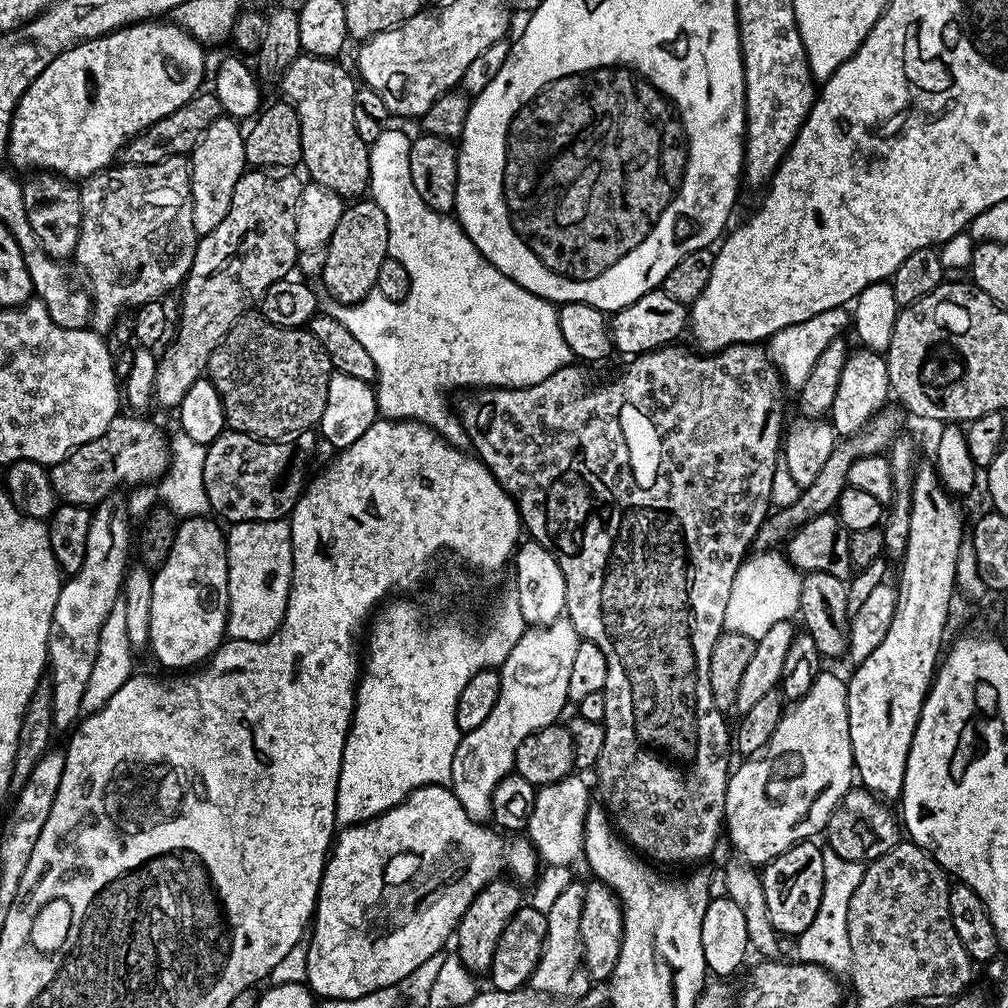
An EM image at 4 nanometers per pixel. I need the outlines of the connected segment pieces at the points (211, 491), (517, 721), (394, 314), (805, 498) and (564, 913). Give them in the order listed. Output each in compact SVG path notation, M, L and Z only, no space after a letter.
M312 430L293 435L290 442L260 440L246 433L224 431L214 443L207 445L208 453L202 470L209 509L213 513L216 511L215 515L221 521L228 520L229 525L262 522L263 520L283 520L291 517L300 493L306 487L304 467L307 466L308 459L311 458L312 451L316 448L316 440L318 444L317 433Z
M566 618L555 620L552 624L532 626L524 631L522 638L510 650L506 662L500 665L500 697L494 702L494 710L486 717L486 722L478 726L478 730L463 733L458 742L458 750L454 750L454 766L452 767L453 794L458 798L462 810L470 819L484 822L492 814L492 791L502 778L513 775L516 766L516 755L519 744L530 738L538 730L557 723L561 719L564 707L569 707L568 687L570 686L570 670L574 670L574 657L580 645L580 635Z
M389 126L386 130L382 130L382 134L378 134L378 138L368 150L368 157L370 158L370 199L378 206L382 206L382 214L386 214L388 251L394 259L402 262L402 266L406 266L406 274L410 274L410 282L412 283L410 294L402 302L390 302L390 298L382 298L382 294L374 290L361 304L333 303L332 308L330 308L330 315L338 318L338 322L342 322L342 326L346 326L350 330L350 334L354 334L354 338L358 338L358 342L362 342L362 346L366 346L370 358L374 358L374 366L376 367L374 387L376 389L376 406L379 415L389 420L417 420L419 424L426 424L429 428L433 428L448 443L460 446L466 440L464 427L460 425L457 413L453 409L452 412L448 409L448 400L444 397L447 392L452 392L455 388L464 388L460 390L529 388L546 378L550 378L550 374L554 374L558 369L573 363L574 357L570 346L566 346L566 338L562 338L562 330L558 328L557 305L551 300L544 300L530 290L518 286L518 282L514 282L506 274L502 274L502 270L495 268L478 250L478 246L474 246L474 242L466 235L459 220L451 215L430 210L430 206L426 206L426 202L422 202L422 197L414 186L414 178L410 178L410 146L412 142L413 137L411 135L407 136L402 129L396 128L396 126Z
M885 406L877 412L864 429L856 432L853 436L841 439L837 443L835 450L830 454L830 458L826 458L826 466L822 466L822 470L818 474L818 478L814 478L814 482L809 488L801 491L793 504L785 508L776 508L765 520L763 526L758 530L756 535L755 547L760 550L772 550L777 547L776 543L787 541L788 537L801 528L807 520L813 520L815 516L822 516L831 513L836 506L836 499L842 494L842 490L848 481L848 471L850 466L854 466L854 462L858 458L866 458L867 456L881 455L892 443L900 428L900 416L902 412L899 407Z
M568 884L552 900L552 905L546 908L548 925L546 926L546 942L542 946L542 954L538 958L538 966L532 974L530 987L533 992L543 992L545 996L553 998L565 998L569 996L572 1002L580 1000L588 991L593 988L593 981L588 975L587 968L584 967L582 959L582 949L580 946L580 911L584 901L584 884Z

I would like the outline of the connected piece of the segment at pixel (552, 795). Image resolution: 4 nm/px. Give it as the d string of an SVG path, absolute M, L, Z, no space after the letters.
M573 774L553 784L537 787L534 810L528 819L526 836L536 849L537 857L556 868L579 861L584 850L584 824L590 797L588 784L579 775Z

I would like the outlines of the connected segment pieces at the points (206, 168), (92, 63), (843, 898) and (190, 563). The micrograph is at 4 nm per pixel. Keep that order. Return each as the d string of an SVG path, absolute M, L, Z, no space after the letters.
M221 114L214 122L210 122L190 153L190 171L194 230L203 234L214 230L214 226L226 218L226 210L230 210L230 202L234 198L234 186L238 186L238 178L242 178L246 171L244 132L235 119Z
M153 18L144 21L142 24L127 24L125 28L120 28L116 32L99 36L93 40L87 40L81 44L75 44L70 50L58 54L58 58L54 58L54 62L50 62L50 66L46 66L46 70L42 70L42 74L38 74L38 78L34 78L34 82L30 82L30 86L24 91L18 106L14 110L12 121L10 122L8 151L6 153L6 159L13 164L11 167L13 169L32 168L28 170L52 172L67 181L83 182L89 176L94 175L95 172L101 172L104 168L109 167L119 157L120 151L125 144L131 142L142 130L146 130L154 122L158 122L158 118L166 118L166 114L174 114L174 110L186 106L186 102L190 102L193 96L201 91L203 85L200 83L204 80L205 45L201 41L194 39L189 32L184 31L175 22L169 22L169 24L160 23L164 22Z
M823 847L822 901L814 921L797 937L797 959L803 964L820 965L833 975L842 976L851 971L852 955L849 936L849 904L866 870L865 863L841 858L834 850Z
M207 515L190 516L176 525L174 546L160 568L155 569L150 594L150 638L152 656L168 670L192 670L203 665L224 643L228 631L228 542L225 529Z

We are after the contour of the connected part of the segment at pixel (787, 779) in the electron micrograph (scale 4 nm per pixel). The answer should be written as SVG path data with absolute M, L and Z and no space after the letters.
M828 670L821 671L816 677L814 686L801 700L795 701L781 716L774 734L770 734L770 743L756 755L739 761L741 764L735 765L734 771L728 777L728 789L726 790L726 806L724 807L724 819L726 821L726 836L732 839L732 844L736 847L735 855L739 859L745 860L747 864L753 866L763 866L769 864L778 854L790 850L800 840L812 840L816 835L823 833L828 826L830 814L838 806L838 802L848 793L849 788L854 784L854 765L852 762L852 747L850 746L850 722L848 721L848 686L843 679L839 680L834 673Z

